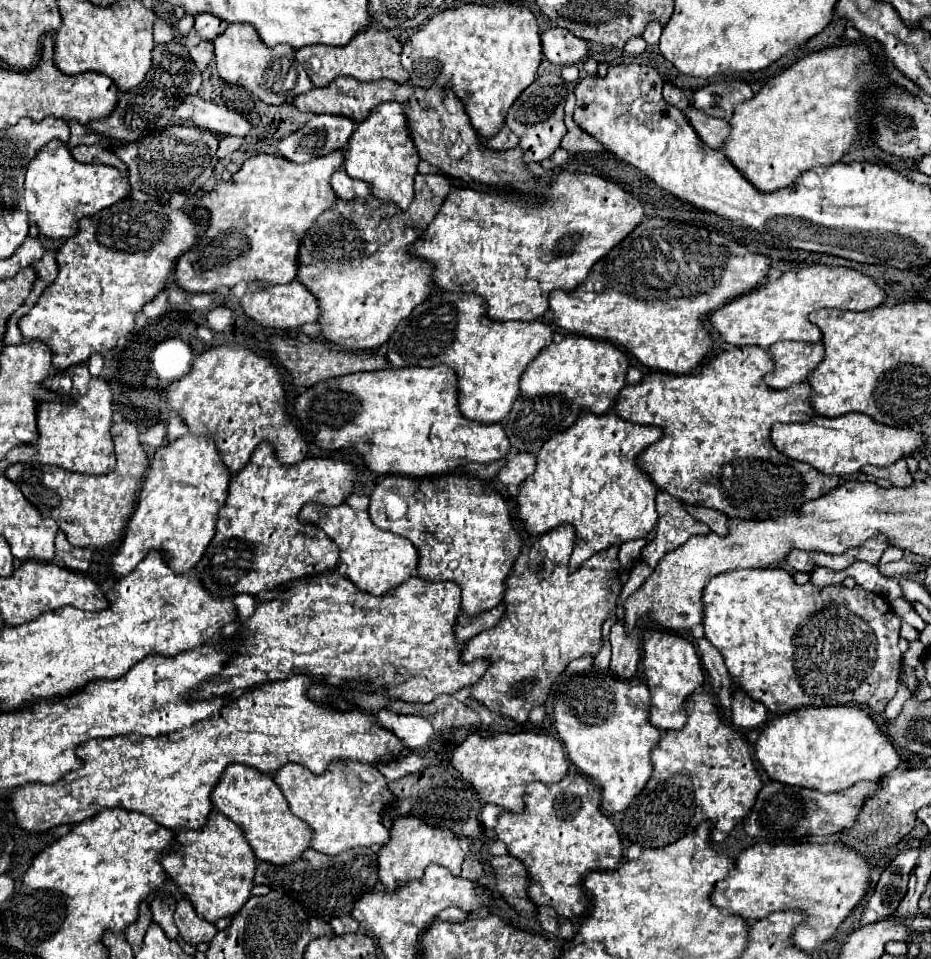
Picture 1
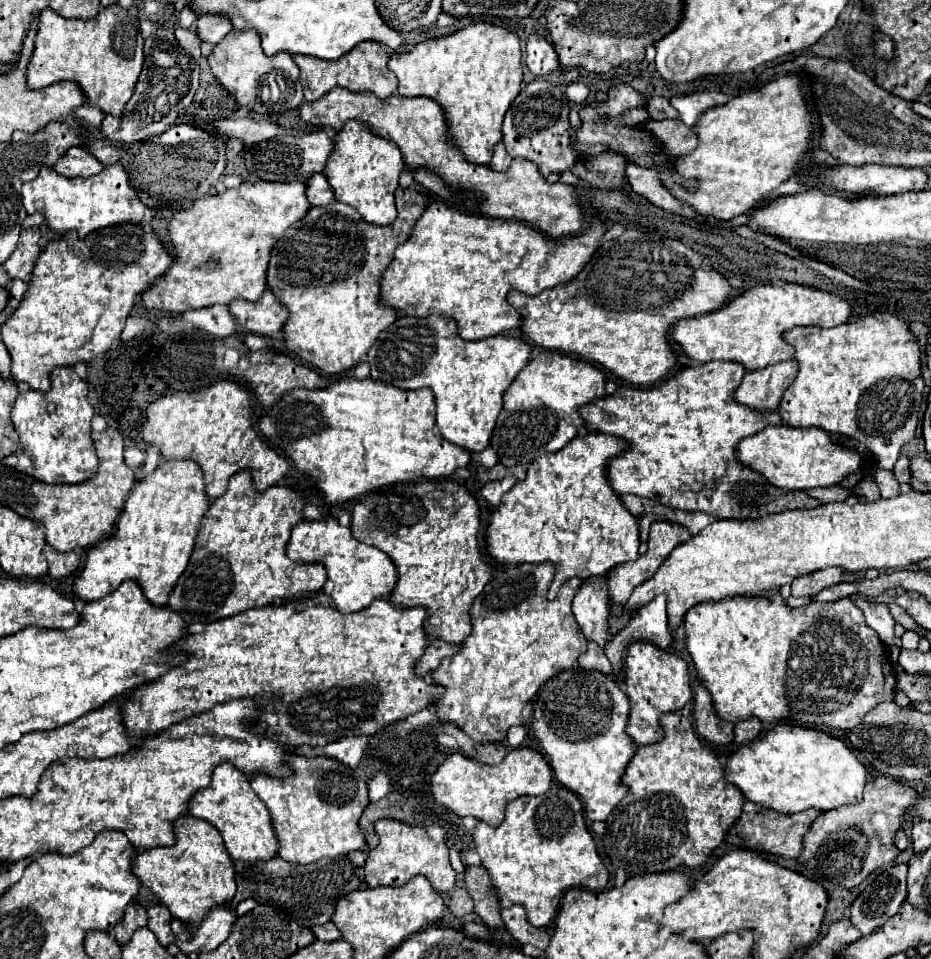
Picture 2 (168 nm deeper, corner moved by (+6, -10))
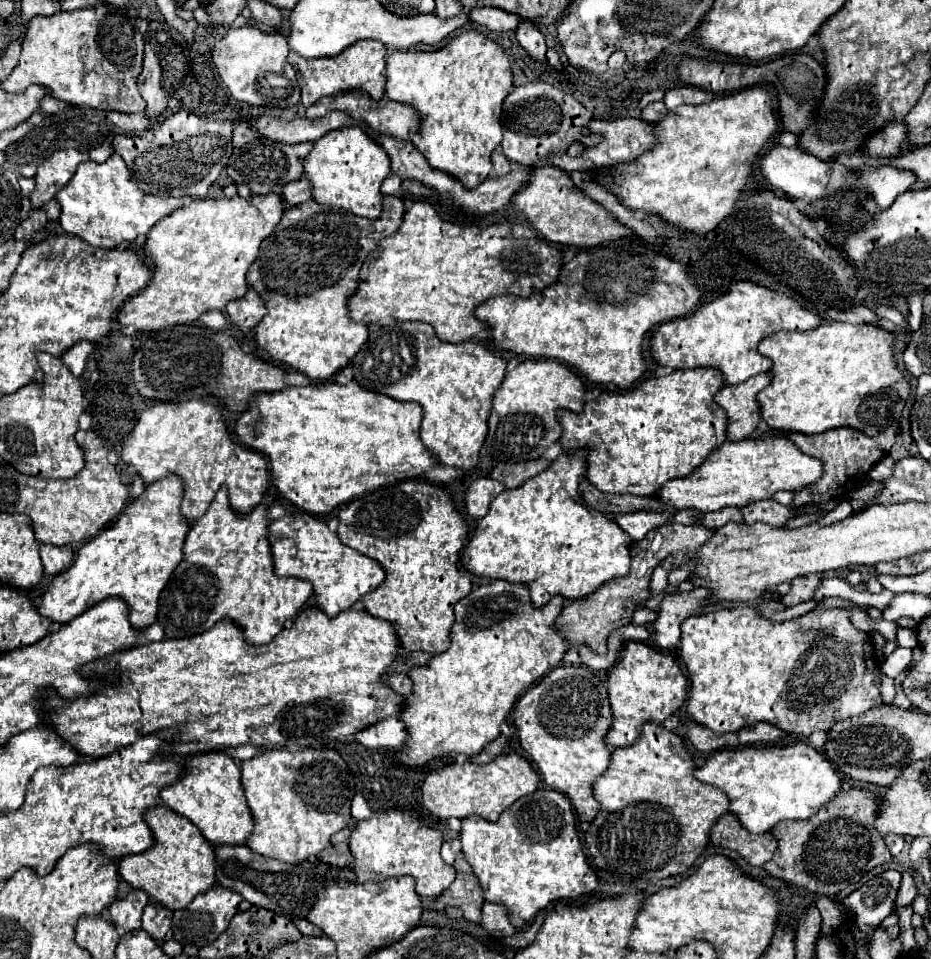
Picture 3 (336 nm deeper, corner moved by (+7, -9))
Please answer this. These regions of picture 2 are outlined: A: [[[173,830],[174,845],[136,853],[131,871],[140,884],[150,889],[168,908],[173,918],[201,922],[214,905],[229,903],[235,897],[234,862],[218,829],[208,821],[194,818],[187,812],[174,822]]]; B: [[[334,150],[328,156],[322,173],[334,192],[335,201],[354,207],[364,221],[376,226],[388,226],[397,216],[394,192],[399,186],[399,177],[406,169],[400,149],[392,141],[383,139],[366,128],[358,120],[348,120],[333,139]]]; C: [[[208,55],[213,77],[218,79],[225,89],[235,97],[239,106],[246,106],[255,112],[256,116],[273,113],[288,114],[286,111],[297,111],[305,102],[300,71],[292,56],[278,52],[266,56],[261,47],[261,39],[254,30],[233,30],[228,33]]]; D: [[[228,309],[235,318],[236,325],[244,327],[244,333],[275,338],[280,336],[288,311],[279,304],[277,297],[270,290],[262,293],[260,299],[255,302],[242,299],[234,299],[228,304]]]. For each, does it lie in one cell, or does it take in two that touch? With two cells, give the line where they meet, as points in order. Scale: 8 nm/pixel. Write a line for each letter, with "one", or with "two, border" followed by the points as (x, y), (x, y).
A: one
B: one
C: one
D: one

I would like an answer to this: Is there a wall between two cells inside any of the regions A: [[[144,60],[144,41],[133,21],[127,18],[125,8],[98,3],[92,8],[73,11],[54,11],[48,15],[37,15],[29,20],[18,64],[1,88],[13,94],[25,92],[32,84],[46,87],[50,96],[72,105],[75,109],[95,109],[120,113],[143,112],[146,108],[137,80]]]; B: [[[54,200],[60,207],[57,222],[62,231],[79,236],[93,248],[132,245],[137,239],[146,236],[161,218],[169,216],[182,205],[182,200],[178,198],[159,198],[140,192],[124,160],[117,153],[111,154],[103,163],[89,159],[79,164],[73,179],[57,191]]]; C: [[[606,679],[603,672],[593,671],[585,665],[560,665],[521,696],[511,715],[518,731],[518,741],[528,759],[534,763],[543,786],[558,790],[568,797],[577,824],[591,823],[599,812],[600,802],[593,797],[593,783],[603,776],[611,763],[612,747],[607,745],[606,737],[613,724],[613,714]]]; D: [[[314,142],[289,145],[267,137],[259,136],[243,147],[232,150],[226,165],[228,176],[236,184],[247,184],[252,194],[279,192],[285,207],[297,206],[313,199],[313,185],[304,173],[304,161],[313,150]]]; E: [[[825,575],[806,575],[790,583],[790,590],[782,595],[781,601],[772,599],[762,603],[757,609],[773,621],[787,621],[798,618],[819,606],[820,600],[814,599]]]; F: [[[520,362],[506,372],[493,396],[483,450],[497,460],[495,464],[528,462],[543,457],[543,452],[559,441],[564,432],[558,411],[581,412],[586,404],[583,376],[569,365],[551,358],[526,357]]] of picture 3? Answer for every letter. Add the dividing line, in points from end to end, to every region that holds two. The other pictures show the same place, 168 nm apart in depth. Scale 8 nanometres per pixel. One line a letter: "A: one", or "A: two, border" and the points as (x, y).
A: one
B: one
C: one
D: two, border (304, 177), (289, 181), (278, 191)
E: two, border (813, 599), (801, 601), (794, 605), (785, 605), (781, 601)
F: one

